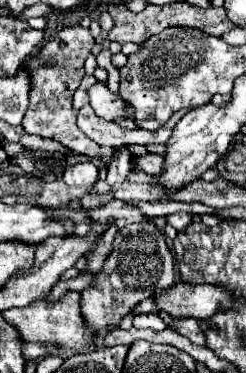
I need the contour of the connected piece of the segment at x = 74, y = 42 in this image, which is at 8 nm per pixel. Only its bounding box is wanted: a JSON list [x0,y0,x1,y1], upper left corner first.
[22,25,114,165]

